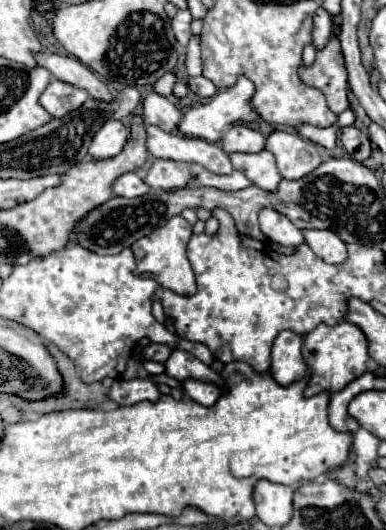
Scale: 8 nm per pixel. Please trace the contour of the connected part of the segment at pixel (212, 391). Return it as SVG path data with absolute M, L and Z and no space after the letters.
M187 378L187 380L183 380L183 390L191 400L195 400L203 406L213 406L219 396L219 386L213 382L207 382L207 380Z

